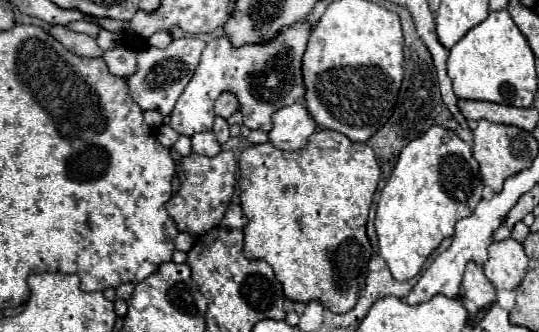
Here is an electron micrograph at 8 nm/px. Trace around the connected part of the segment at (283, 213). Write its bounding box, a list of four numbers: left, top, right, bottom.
[239,130,379,314]

